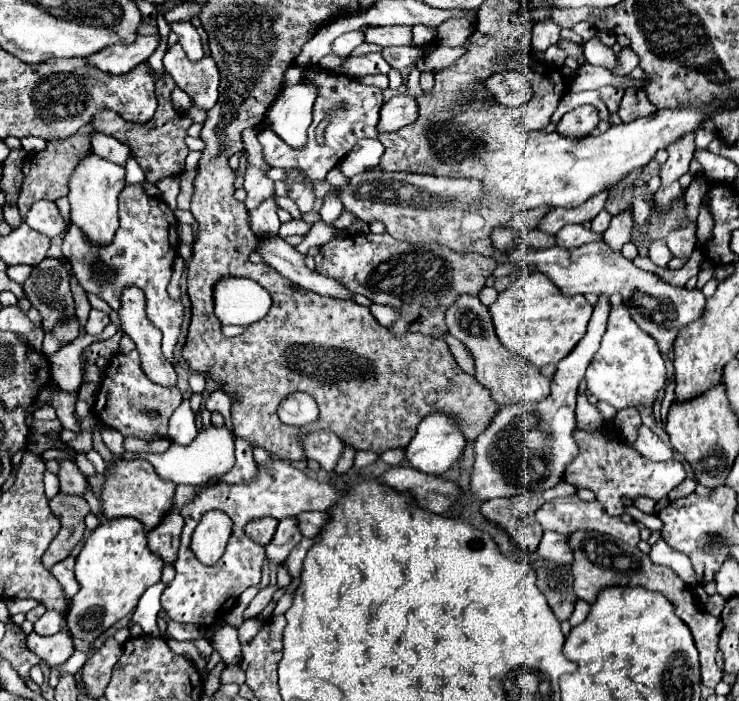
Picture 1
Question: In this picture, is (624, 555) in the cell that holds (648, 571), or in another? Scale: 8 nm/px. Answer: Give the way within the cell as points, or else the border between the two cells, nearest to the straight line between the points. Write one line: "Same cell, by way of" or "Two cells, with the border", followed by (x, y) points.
Same cell, by way of (634, 564)

